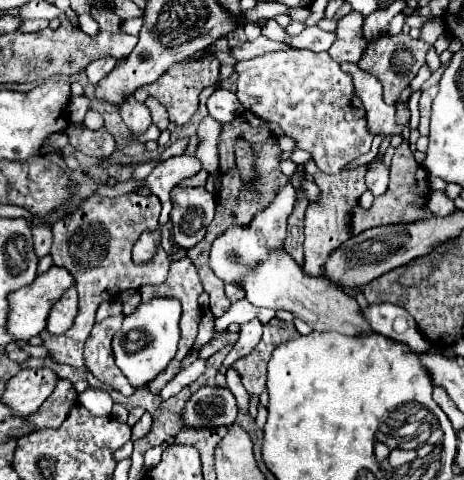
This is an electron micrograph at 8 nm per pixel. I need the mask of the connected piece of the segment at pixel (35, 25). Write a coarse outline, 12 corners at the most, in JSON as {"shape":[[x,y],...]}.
{"shape":[[47,19],[23,21],[17,31],[35,33],[47,27]]}

